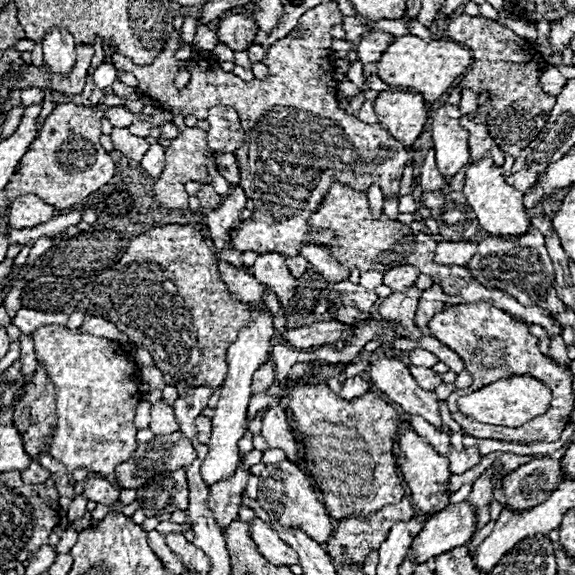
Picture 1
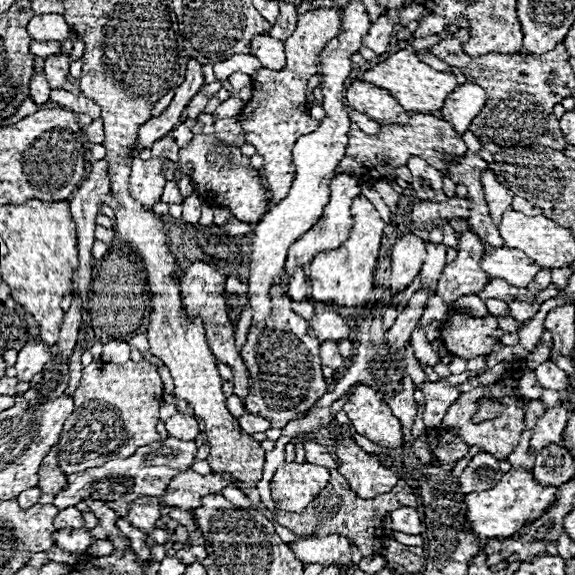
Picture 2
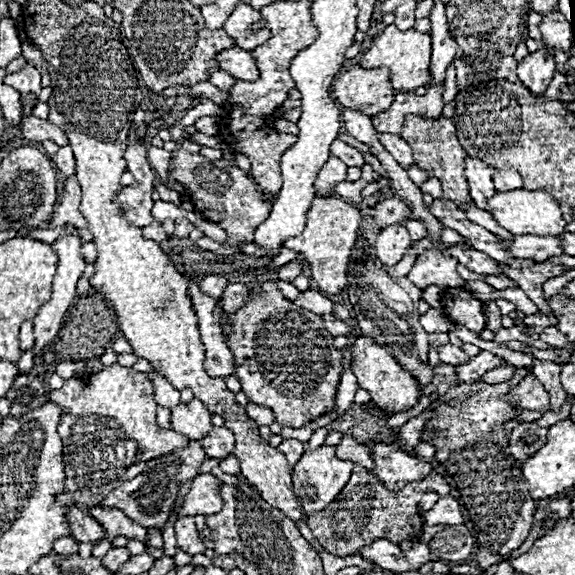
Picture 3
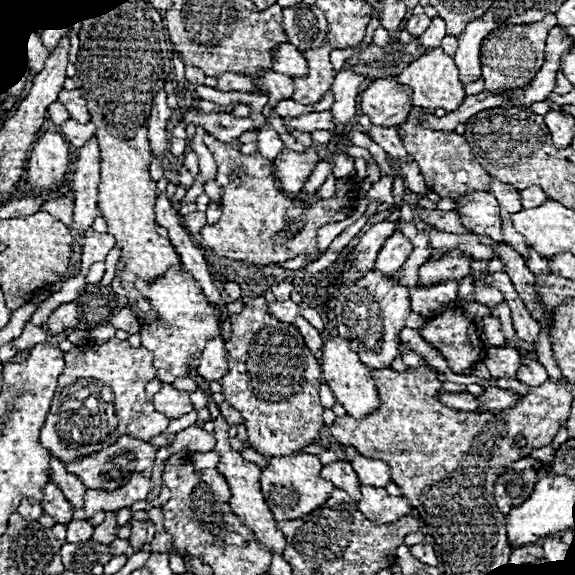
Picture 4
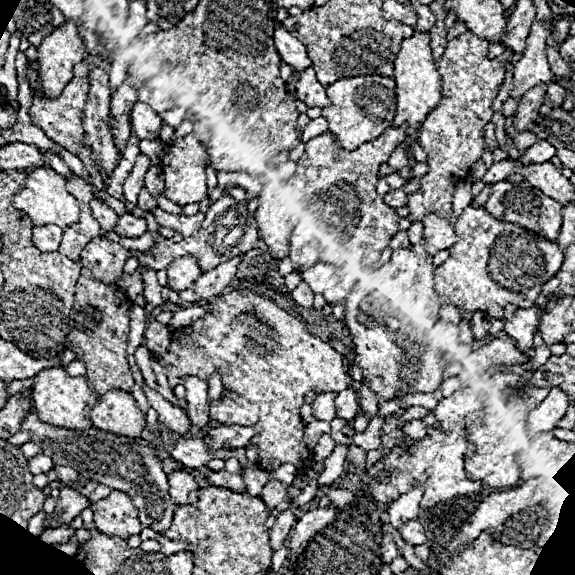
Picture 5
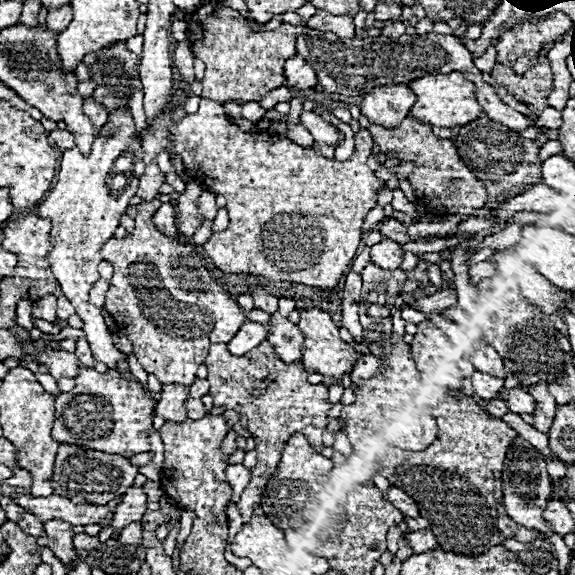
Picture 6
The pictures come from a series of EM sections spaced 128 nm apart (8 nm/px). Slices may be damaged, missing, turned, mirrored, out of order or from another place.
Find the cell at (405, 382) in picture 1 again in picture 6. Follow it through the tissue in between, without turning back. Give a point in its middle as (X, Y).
(289, 343)

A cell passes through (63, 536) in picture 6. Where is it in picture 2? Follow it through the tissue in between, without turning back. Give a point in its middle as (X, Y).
(52, 480)

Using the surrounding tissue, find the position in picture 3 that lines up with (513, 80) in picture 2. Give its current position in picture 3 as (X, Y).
(477, 19)

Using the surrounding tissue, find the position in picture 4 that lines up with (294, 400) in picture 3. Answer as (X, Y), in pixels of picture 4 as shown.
(275, 407)

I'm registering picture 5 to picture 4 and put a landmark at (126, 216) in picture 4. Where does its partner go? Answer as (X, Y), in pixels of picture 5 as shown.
(402, 436)

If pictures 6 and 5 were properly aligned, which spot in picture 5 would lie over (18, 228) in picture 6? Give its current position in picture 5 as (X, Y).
(498, 475)

